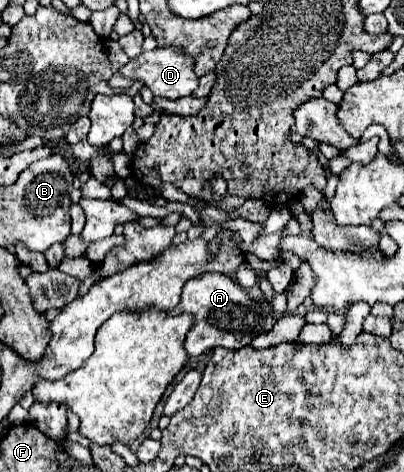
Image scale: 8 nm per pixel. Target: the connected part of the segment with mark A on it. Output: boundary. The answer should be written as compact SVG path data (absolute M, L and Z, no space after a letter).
M202 274L186 282L182 290L182 300L176 308L194 316L194 324L184 342L184 348L190 358L196 358L216 346L238 350L250 344L254 336L268 332L276 322L274 312L266 302L254 300L232 278L224 274Z

